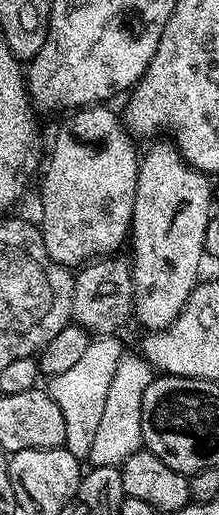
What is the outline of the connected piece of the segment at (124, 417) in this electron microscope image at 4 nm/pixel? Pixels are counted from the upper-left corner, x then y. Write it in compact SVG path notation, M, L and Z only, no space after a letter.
M125 352L116 365L114 377L108 387L106 395L106 403L104 405L104 412L98 426L98 430L94 436L92 449L88 455L87 462L92 467L117 467L123 466L124 461L132 456L134 452L143 448L142 427L141 427L141 403L144 396L145 389L149 387L154 378L154 371L141 354L136 355Z

